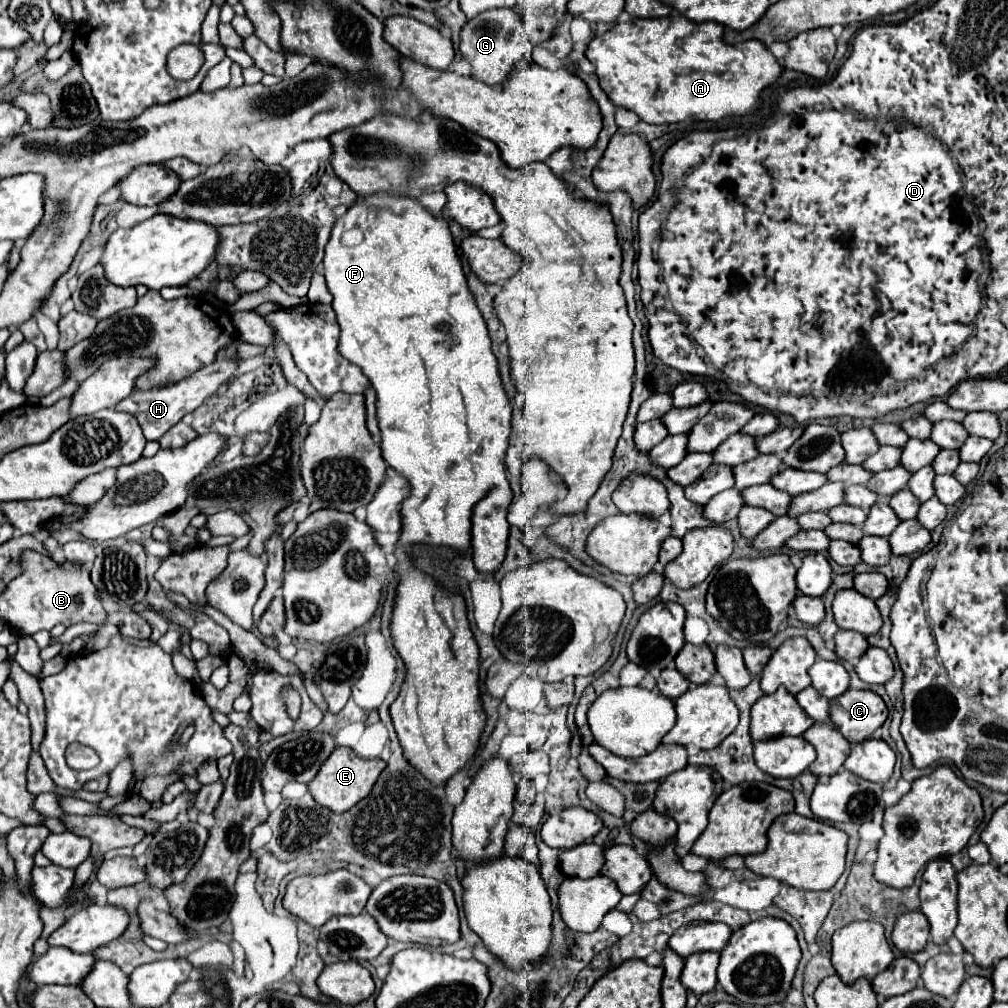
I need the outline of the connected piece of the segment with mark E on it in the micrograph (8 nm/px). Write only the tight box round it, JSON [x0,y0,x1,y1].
[309,745,385,813]

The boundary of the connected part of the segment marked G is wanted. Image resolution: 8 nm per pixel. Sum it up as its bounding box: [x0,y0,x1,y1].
[459,9,533,85]

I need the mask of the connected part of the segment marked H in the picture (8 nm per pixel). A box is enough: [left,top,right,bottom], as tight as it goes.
[115,359,237,441]

